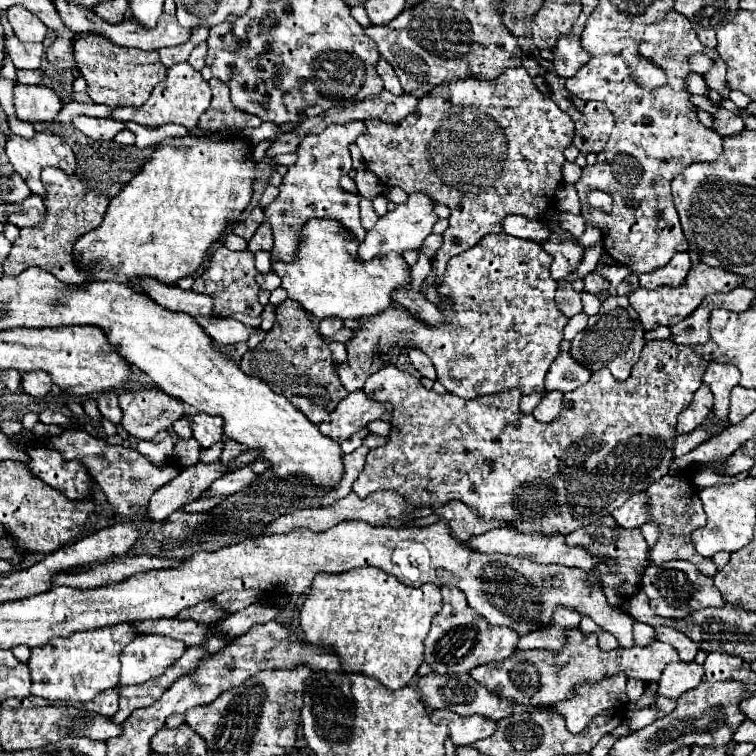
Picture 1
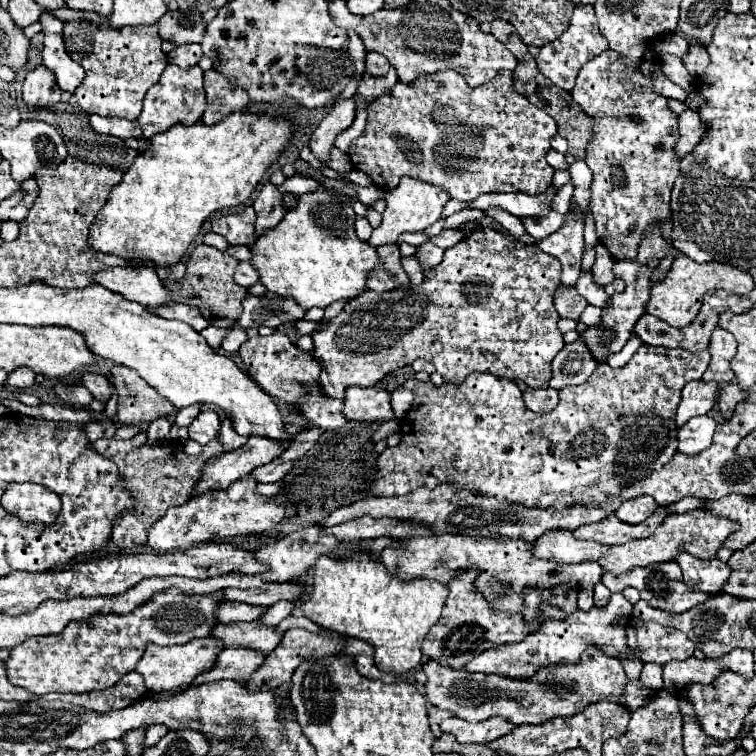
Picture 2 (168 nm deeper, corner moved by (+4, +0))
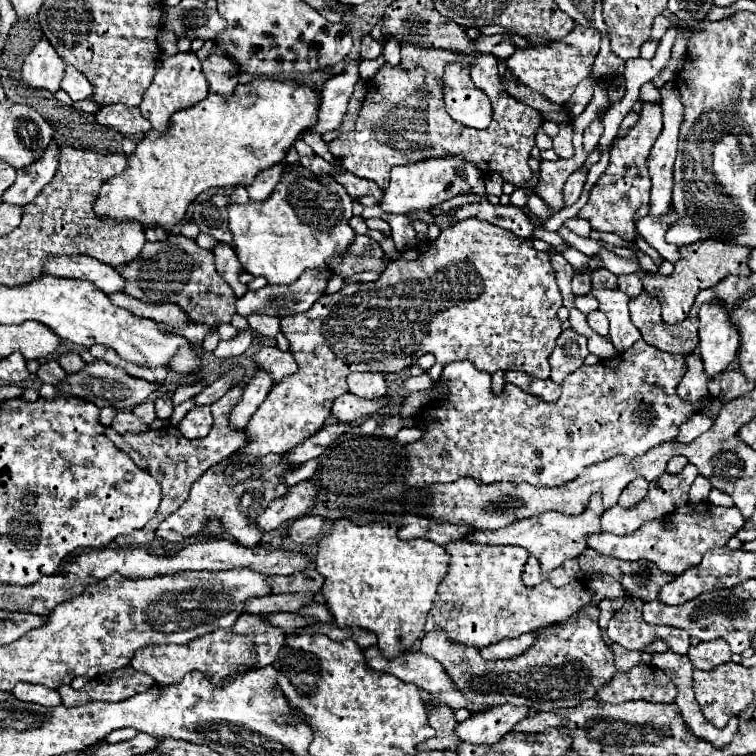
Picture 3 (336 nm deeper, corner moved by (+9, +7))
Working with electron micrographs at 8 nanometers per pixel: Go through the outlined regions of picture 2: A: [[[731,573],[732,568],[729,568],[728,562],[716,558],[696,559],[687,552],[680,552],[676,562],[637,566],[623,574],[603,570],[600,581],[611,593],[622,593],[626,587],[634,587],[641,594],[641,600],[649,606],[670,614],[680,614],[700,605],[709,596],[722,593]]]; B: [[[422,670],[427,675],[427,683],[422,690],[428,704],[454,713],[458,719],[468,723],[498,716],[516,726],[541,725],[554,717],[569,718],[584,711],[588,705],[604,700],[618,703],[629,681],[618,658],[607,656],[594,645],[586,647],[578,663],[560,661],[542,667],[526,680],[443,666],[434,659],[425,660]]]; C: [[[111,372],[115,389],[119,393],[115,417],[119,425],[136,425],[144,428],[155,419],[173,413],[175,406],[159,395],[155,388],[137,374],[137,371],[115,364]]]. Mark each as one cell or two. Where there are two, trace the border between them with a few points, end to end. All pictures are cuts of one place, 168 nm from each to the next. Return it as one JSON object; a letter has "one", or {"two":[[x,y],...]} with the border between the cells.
{"A":{"two":[[676,561],[684,584],[691,589],[709,595]]},"B":"one","C":"one"}

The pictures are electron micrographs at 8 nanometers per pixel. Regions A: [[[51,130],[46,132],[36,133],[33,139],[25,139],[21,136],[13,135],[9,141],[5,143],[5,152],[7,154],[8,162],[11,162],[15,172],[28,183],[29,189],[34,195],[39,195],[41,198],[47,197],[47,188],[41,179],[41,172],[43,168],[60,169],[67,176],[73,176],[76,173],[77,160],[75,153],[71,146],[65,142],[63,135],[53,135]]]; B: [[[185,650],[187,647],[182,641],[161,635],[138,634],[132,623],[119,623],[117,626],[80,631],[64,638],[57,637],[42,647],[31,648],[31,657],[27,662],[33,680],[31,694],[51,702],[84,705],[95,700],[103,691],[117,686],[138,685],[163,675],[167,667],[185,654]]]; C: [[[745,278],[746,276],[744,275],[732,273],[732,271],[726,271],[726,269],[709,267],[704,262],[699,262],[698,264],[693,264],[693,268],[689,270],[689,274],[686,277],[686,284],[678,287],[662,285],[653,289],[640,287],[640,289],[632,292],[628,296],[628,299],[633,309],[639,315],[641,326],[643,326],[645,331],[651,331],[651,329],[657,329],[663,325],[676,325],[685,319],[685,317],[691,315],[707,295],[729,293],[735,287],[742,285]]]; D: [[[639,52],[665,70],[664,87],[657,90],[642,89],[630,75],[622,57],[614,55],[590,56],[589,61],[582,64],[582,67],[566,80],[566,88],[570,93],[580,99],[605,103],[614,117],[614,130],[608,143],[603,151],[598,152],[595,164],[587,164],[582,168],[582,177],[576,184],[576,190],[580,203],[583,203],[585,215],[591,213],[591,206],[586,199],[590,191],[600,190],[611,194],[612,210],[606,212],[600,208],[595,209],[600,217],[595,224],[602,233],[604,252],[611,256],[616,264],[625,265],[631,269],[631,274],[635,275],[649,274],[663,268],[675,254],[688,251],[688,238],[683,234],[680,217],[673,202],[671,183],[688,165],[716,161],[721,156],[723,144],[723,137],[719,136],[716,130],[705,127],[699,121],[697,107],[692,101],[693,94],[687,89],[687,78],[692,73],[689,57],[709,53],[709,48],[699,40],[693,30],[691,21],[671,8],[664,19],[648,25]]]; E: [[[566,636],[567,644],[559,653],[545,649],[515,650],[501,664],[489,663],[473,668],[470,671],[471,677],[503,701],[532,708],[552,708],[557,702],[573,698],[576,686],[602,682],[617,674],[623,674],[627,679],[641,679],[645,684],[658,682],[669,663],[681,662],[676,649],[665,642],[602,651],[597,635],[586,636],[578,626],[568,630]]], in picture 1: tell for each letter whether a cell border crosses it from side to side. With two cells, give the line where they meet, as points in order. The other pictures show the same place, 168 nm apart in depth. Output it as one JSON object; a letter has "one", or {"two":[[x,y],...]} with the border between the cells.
{"A":"one","B":{"two":[[137,634],[120,651],[118,678],[120,685]]},"C":"one","D":"one","E":"one"}

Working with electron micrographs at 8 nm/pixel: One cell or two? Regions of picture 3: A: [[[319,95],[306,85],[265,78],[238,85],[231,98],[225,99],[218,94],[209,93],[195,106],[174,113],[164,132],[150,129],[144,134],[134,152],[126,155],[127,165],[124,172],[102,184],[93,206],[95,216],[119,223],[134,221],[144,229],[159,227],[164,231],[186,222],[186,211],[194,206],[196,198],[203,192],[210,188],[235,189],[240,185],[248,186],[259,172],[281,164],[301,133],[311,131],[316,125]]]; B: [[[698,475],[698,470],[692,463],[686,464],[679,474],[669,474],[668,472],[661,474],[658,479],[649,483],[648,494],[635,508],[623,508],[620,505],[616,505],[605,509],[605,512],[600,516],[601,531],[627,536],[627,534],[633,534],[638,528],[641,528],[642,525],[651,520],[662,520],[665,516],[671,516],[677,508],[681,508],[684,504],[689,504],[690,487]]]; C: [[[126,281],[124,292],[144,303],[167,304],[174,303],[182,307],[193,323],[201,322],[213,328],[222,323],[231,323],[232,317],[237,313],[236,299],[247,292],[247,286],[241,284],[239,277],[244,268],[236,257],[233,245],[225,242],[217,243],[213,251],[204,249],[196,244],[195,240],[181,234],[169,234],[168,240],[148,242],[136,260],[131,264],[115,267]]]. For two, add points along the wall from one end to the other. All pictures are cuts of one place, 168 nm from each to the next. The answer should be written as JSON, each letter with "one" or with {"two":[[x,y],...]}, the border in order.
{"A":"one","B":"one","C":{"two":[[213,251],[212,256],[215,269],[232,289],[236,297]]}}

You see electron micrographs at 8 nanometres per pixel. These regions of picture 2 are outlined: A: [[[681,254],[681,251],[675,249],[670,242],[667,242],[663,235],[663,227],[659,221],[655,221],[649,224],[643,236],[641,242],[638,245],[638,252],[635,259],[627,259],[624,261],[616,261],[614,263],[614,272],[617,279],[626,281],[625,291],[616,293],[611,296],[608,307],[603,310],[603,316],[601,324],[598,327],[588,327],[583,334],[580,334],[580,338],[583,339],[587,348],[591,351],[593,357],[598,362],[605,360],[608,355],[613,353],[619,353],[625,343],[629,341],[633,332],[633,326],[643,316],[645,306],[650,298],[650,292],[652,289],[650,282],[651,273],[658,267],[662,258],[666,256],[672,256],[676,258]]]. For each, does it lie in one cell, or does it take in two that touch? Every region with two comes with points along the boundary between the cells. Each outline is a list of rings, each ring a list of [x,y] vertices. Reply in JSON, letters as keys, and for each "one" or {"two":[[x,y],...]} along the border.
{"A":"one"}

